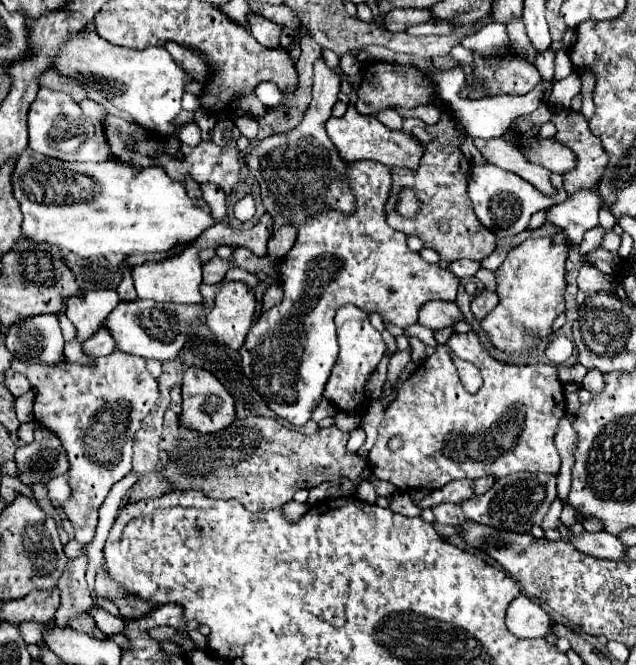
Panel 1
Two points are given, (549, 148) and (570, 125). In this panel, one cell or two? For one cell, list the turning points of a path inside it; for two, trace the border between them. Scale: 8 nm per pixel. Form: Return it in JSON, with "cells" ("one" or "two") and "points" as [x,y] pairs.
{"cells":"two","points":[[554,138],[576,153],[577,164],[575,169],[566,172],[564,176]]}

